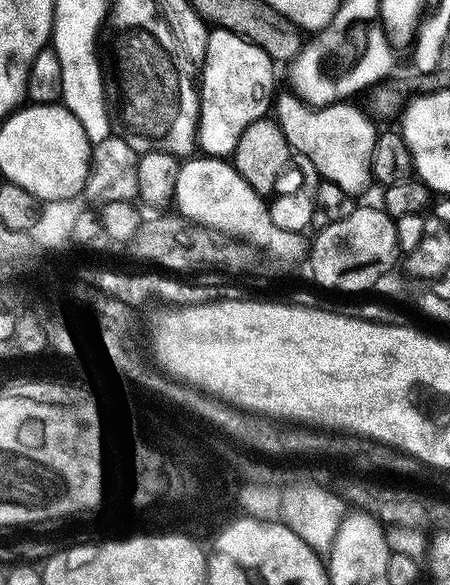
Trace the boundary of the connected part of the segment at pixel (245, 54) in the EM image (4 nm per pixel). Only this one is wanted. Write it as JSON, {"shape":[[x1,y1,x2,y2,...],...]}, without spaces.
{"shape":[[219,26,208,33,208,45,204,62,200,69,198,87,200,89,200,122,196,125,198,148,205,156,228,158,235,153,240,135,256,120,263,120,269,115,274,104,276,89,277,65,258,46,254,46,246,38,234,34]]}

